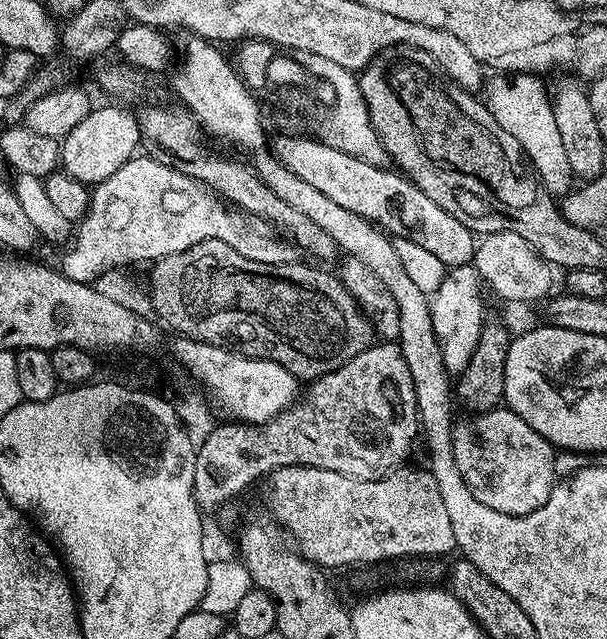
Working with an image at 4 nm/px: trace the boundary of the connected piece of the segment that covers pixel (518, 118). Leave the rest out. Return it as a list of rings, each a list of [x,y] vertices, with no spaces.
[[[531,73],[496,74],[493,77],[487,81],[484,90],[488,111],[524,148],[525,155],[544,188],[554,196],[567,195],[571,191],[570,184],[574,182],[574,178],[569,170],[569,162],[566,161],[566,150],[563,149],[562,138],[559,137],[558,124],[554,120],[551,95],[547,87],[544,88],[539,81],[541,79]]]

